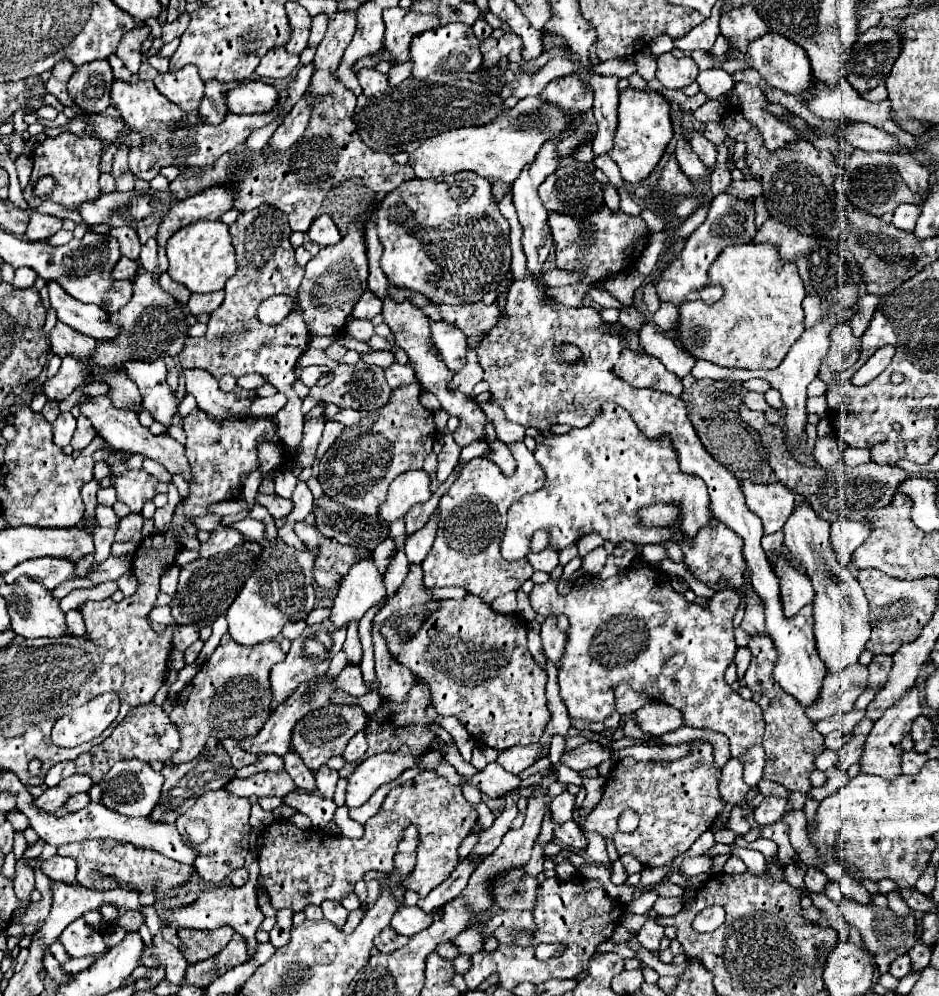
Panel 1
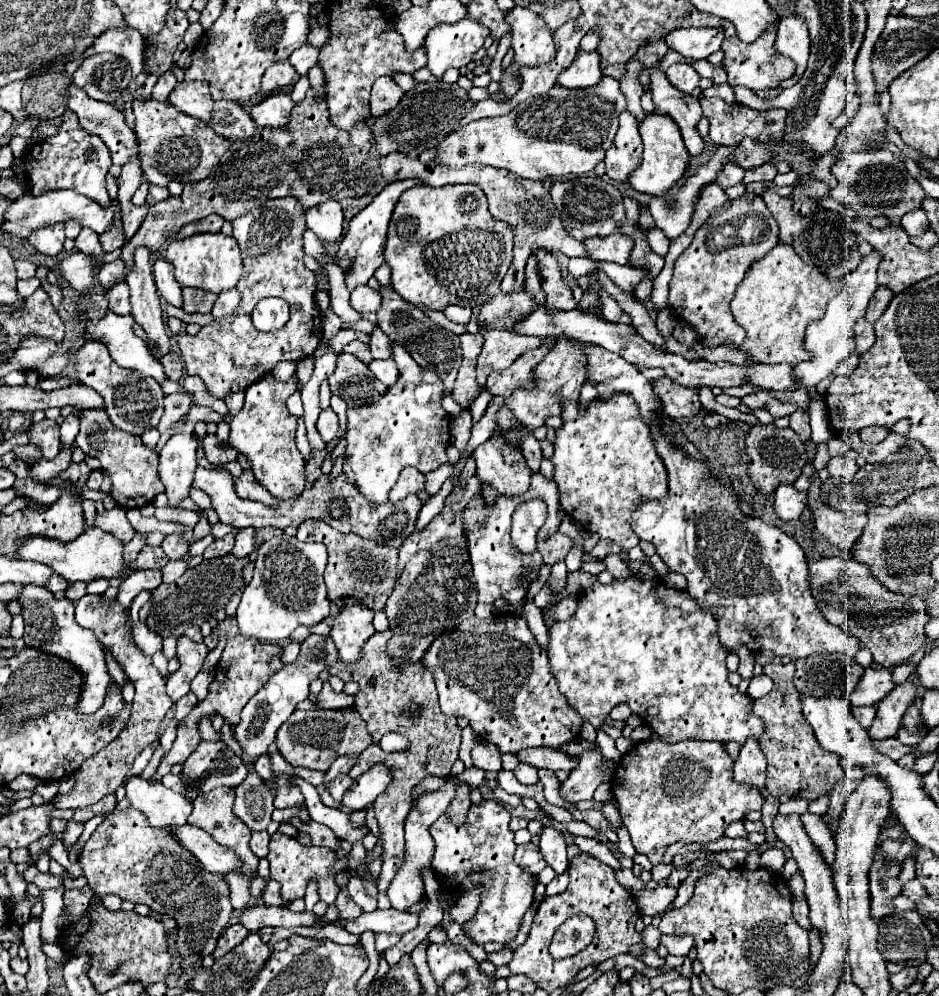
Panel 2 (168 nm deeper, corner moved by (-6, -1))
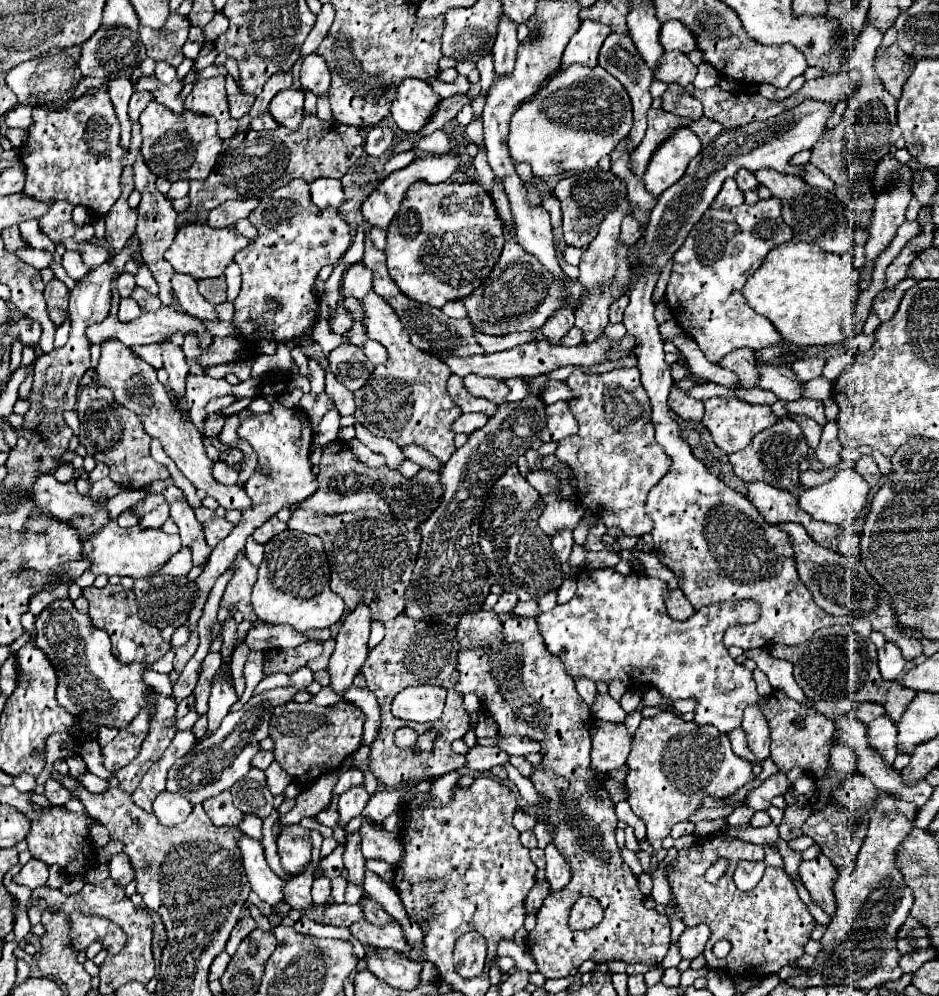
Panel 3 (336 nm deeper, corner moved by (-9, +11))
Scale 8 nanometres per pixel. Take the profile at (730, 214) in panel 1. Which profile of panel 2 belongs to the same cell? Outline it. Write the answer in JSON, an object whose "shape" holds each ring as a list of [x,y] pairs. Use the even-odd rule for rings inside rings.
{"shape":[[[744,193],[744,197],[724,203],[724,207],[720,207],[696,231],[692,245],[676,259],[674,275],[670,281],[668,303],[680,319],[684,319],[688,325],[692,325],[698,331],[698,337],[704,341],[704,345],[728,345],[728,343],[740,343],[744,339],[744,329],[734,323],[734,317],[730,313],[730,301],[736,293],[736,287],[744,279],[748,265],[754,259],[766,255],[776,243],[778,243],[778,223],[774,221],[772,213],[764,205],[762,197],[754,193]]]}

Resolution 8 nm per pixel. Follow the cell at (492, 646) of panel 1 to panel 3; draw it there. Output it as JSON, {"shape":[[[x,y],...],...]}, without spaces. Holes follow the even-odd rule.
{"shape":[[[481,609],[461,617],[457,635],[461,651],[457,659],[459,683],[455,689],[463,695],[475,691],[481,705],[495,717],[501,735],[525,735],[541,745],[543,763],[535,767],[531,781],[547,805],[533,803],[525,811],[553,825],[553,843],[571,867],[569,885],[545,897],[537,911],[537,927],[527,937],[539,973],[547,979],[561,979],[579,969],[587,959],[595,963],[623,961],[627,965],[661,963],[669,949],[669,919],[643,905],[645,895],[639,889],[637,877],[621,857],[615,841],[619,821],[615,803],[609,797],[597,797],[609,775],[591,773],[591,709],[575,691],[575,683],[567,677],[559,657],[547,653],[537,621]],[[583,895],[595,897],[605,915],[599,925],[587,931],[571,931],[567,917],[571,905]]]}

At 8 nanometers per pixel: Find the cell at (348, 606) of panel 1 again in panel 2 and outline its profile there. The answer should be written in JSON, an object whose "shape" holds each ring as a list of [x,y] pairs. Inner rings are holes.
{"shape":[[[348,605],[344,607],[332,625],[330,637],[338,647],[340,661],[360,659],[360,647],[374,633],[372,611],[366,605]]]}

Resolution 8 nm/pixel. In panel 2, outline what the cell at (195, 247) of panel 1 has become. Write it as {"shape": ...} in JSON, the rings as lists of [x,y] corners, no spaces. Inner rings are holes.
{"shape":[[[194,233],[192,237],[170,241],[164,257],[174,265],[176,281],[182,287],[200,287],[210,293],[222,293],[236,287],[242,273],[242,257],[236,239],[224,233]]]}

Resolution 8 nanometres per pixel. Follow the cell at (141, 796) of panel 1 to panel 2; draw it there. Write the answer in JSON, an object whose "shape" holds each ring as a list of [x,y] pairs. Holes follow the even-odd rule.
{"shape":[[[134,775],[124,785],[130,807],[140,809],[152,827],[160,829],[166,825],[184,825],[192,813],[192,803],[186,801],[182,793],[164,787],[162,781]]]}

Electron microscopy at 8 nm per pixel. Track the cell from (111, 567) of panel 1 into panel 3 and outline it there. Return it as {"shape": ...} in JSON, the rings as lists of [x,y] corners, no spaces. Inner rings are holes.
{"shape":[[[161,503],[157,509],[143,515],[139,525],[147,529],[159,529],[167,519],[169,519],[169,503]]]}

